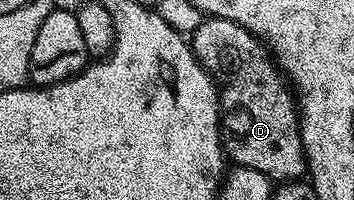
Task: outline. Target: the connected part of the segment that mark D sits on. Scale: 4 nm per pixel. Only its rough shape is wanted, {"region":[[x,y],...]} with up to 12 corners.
{"region":[[212,16],[192,33],[222,142],[274,182],[308,172],[296,96],[265,43]]}

